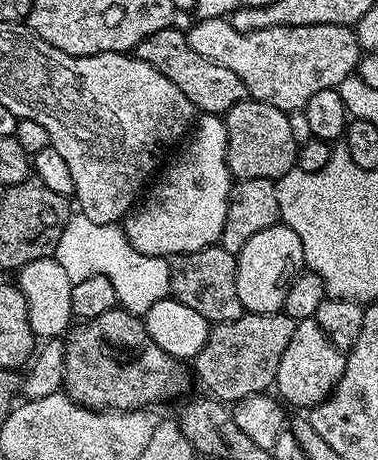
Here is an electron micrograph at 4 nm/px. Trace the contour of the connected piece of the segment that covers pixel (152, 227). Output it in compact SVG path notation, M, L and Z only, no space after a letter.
M201 114L195 120L190 138L175 152L175 155L176 160L172 164L169 162L163 168L165 171L164 176L162 176L163 171L159 176L160 183L153 182L139 206L129 211L123 220L124 236L140 253L165 257L189 255L204 247L213 246L219 240L222 225L226 225L226 209L234 180L228 168L228 134L223 118L218 115Z

